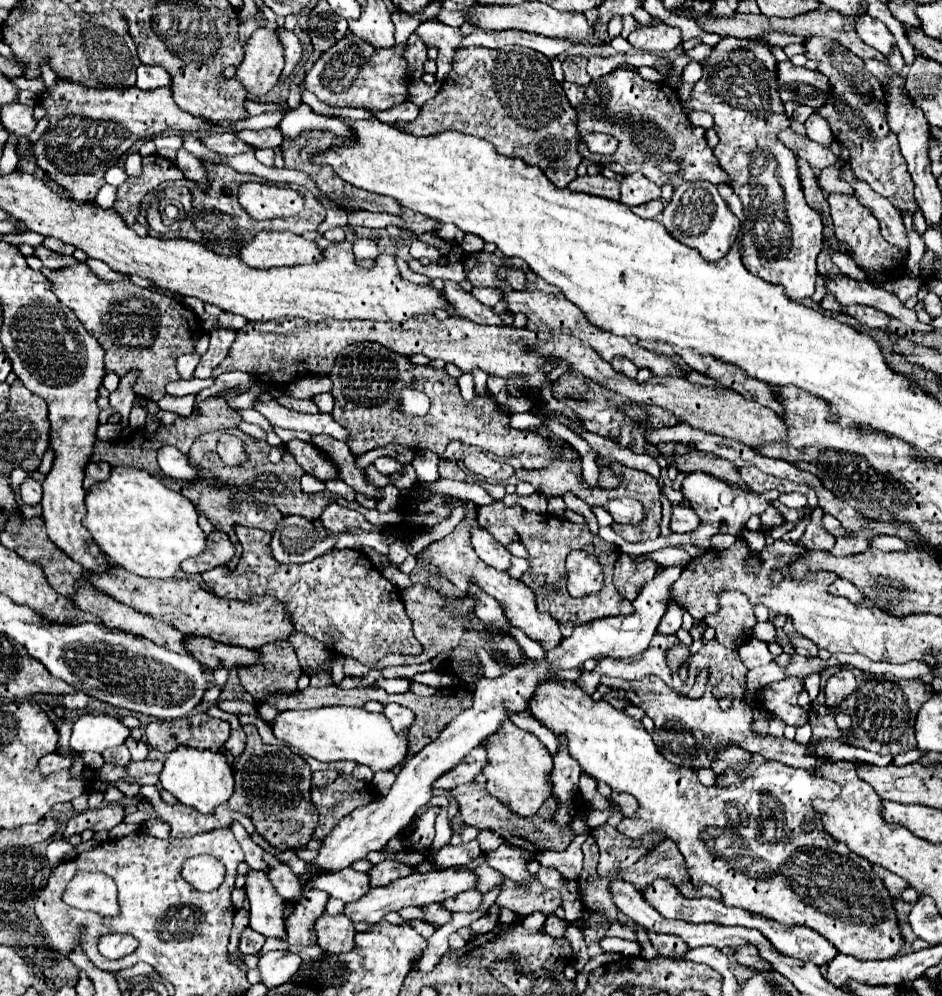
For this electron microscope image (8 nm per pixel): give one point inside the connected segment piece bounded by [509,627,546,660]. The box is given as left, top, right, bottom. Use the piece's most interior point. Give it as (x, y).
(532, 649)

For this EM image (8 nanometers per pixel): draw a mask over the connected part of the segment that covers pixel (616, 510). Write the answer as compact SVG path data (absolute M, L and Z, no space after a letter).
M630 498L610 500L606 504L606 510L614 516L616 522L622 522L622 524L640 524L640 522L644 522L644 506L636 500L630 500Z

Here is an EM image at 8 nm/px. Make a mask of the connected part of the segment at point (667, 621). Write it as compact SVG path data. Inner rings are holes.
M672 600L672 602L674 602L674 604L668 606L666 614L664 614L662 620L660 620L658 634L664 634L664 636L668 636L668 634L676 634L676 630L680 630L680 626L682 626L684 606L682 606L680 602L676 602L676 600Z

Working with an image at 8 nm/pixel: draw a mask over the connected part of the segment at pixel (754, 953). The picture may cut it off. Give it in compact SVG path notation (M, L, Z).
M746 944L746 946L738 948L736 960L738 960L740 964L744 964L744 966L748 966L748 968L752 968L752 970L760 970L760 972L772 968L772 964L766 962L766 960L758 954L758 948L752 946L752 944Z

